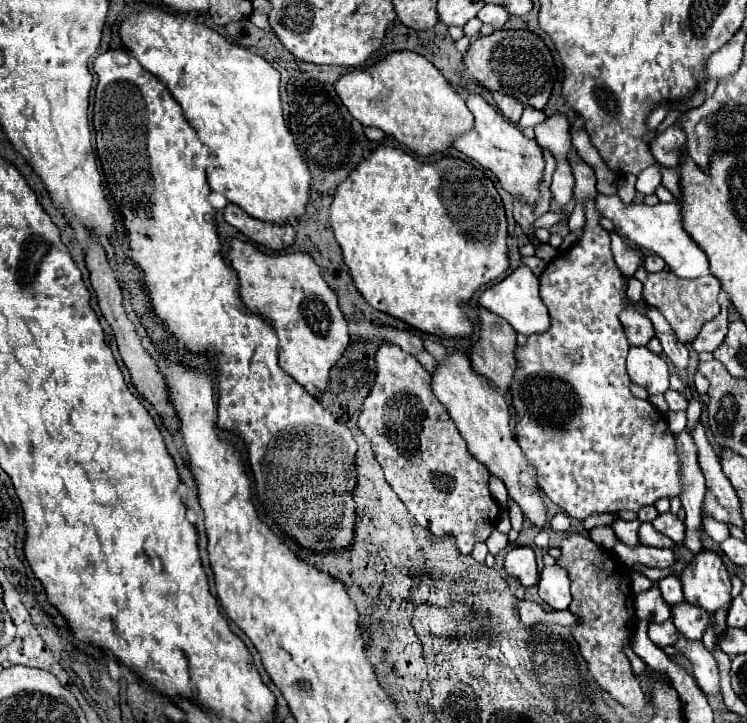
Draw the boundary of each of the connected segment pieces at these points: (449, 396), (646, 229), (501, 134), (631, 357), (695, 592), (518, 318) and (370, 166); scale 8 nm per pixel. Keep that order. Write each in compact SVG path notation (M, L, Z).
M449 351L443 363L437 363L433 375L433 393L449 411L453 423L469 445L469 451L481 461L491 475L501 479L509 491L509 497L521 507L525 519L535 527L545 527L547 507L541 499L541 491L535 477L535 467L527 461L517 439L509 427L509 407L503 395L479 373L471 369L469 357L463 351Z
M597 195L597 209L601 211L603 217L611 219L615 227L629 237L633 243L637 243L641 249L649 249L657 253L665 265L681 279L697 279L701 275L709 275L709 261L707 255L695 245L695 241L689 237L689 233L683 229L683 219L681 219L681 203L671 201L671 203L657 203L653 207L647 207L645 203L631 203L623 205L619 195Z
M461 91L461 95L465 97L465 103L475 117L475 127L455 141L455 149L459 149L471 161L479 163L483 169L491 171L507 193L519 197L527 205L535 205L541 197L539 185L545 169L543 149L539 143L535 139L527 139L515 123L501 117L501 113L497 113L479 93Z
M629 347L627 373L631 381L645 387L649 395L665 393L669 389L669 371L665 359L651 353L647 347Z
M701 551L681 573L685 601L715 615L719 609L731 605L731 579L721 561L713 551Z
M521 265L511 275L507 275L501 283L483 291L481 293L481 305L487 311L509 321L517 333L523 333L527 337L533 333L545 333L551 327L551 317L547 313L545 303L539 297L539 279L531 273L531 269L527 265Z
M377 147L369 159L365 159L361 165L357 165L357 169L347 177L347 181L343 181L335 193L335 199L331 203L331 211L329 211L329 221L335 233L337 243L341 245L343 251L343 261L355 281L357 291L363 295L363 299L377 311L387 313L395 319L401 319L403 323L407 323L409 327L429 333L429 335L437 335L441 339L461 339L461 337L471 337L473 335L473 323L469 321L469 317L463 313L463 305L467 305L471 301L471 297L475 295L475 291L479 291L483 285L493 283L495 279L499 279L507 269L509 269L509 257L507 257L507 221L505 221L505 209L501 203L501 197L493 185L491 179L487 179L487 175L461 161L461 159L453 159L453 157L443 157L439 159L435 165L423 165L419 163L413 155L409 155L403 149L395 149L395 147Z

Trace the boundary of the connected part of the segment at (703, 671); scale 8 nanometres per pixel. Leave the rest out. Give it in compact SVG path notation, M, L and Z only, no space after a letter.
M679 637L677 645L679 651L683 651L687 655L687 659L693 663L693 675L695 681L699 685L699 689L705 695L719 695L721 687L719 687L719 669L717 669L717 661L713 659L713 655L703 647L701 641L689 641L685 637Z

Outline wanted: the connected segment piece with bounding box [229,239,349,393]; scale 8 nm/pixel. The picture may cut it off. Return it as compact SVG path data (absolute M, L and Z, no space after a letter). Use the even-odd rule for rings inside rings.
M239 239L231 241L229 261L239 275L239 293L245 307L271 321L277 331L279 365L299 385L325 393L331 367L349 347L349 329L337 305L337 295L323 281L315 261L307 253L265 255Z

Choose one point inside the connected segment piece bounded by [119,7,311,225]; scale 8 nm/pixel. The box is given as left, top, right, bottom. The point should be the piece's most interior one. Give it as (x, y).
(230, 96)

